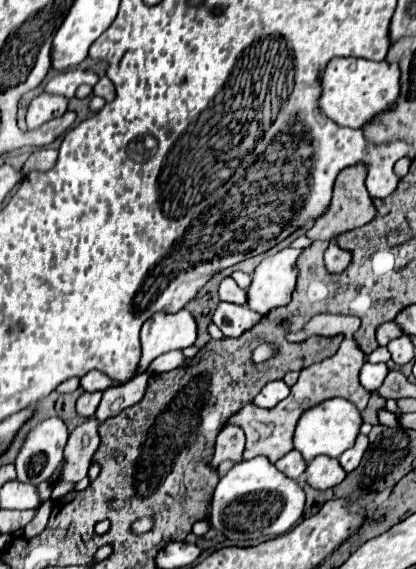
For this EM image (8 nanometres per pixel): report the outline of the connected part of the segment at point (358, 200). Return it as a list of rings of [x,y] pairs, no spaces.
[[[352,166],[348,170],[342,170],[340,178],[336,178],[332,206],[328,208],[328,214],[324,214],[314,222],[314,240],[328,240],[330,244],[334,244],[340,234],[372,222],[374,216],[376,208],[368,198],[368,192],[364,190],[364,166]]]

